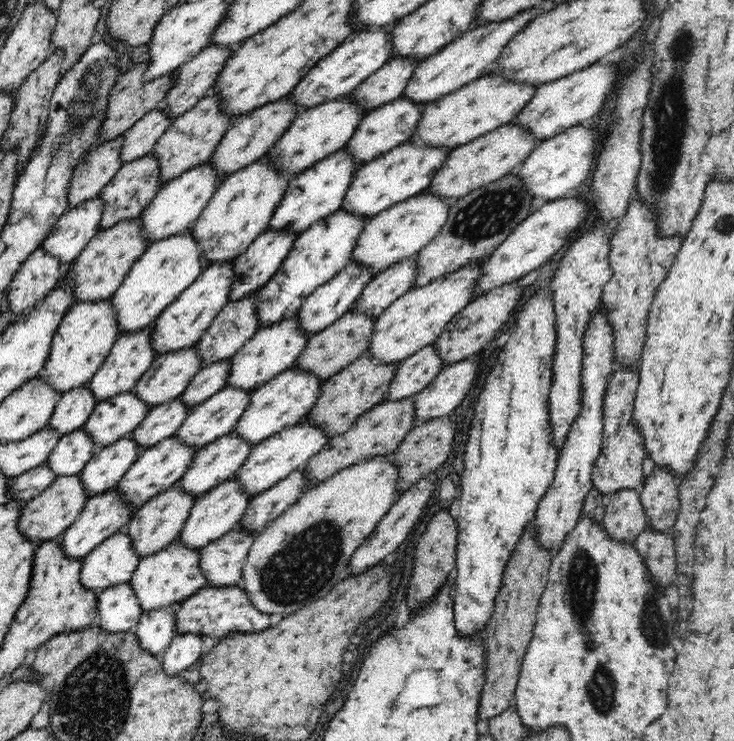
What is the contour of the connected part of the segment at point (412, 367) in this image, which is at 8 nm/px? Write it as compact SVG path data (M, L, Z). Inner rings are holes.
M428 345L399 362L398 372L390 382L385 399L397 399L418 394L443 369L442 357L436 345Z

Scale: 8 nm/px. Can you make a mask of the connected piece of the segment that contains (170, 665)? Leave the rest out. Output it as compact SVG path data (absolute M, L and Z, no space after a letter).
M187 632L176 635L160 655L168 676L178 676L194 663L200 662L204 635L200 632Z

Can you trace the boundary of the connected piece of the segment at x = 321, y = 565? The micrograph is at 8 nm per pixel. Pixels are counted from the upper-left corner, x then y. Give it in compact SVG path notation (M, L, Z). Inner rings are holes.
M392 454L366 457L359 461L340 469L330 478L311 485L292 506L256 534L244 562L242 578L237 583L246 588L252 603L260 611L272 614L279 612L284 616L292 614L306 604L324 598L340 580L352 574L352 554L374 532L378 522L388 514L388 510L391 510L403 493L398 489L400 467Z

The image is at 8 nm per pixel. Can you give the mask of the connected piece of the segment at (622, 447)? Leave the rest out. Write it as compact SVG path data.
M616 363L613 365L613 372L609 376L607 389L603 396L602 446L591 479L593 488L600 494L604 494L606 498L620 490L639 490L640 488L645 450L639 435L640 430L637 430L632 422L632 407L638 382L637 374L637 364Z

